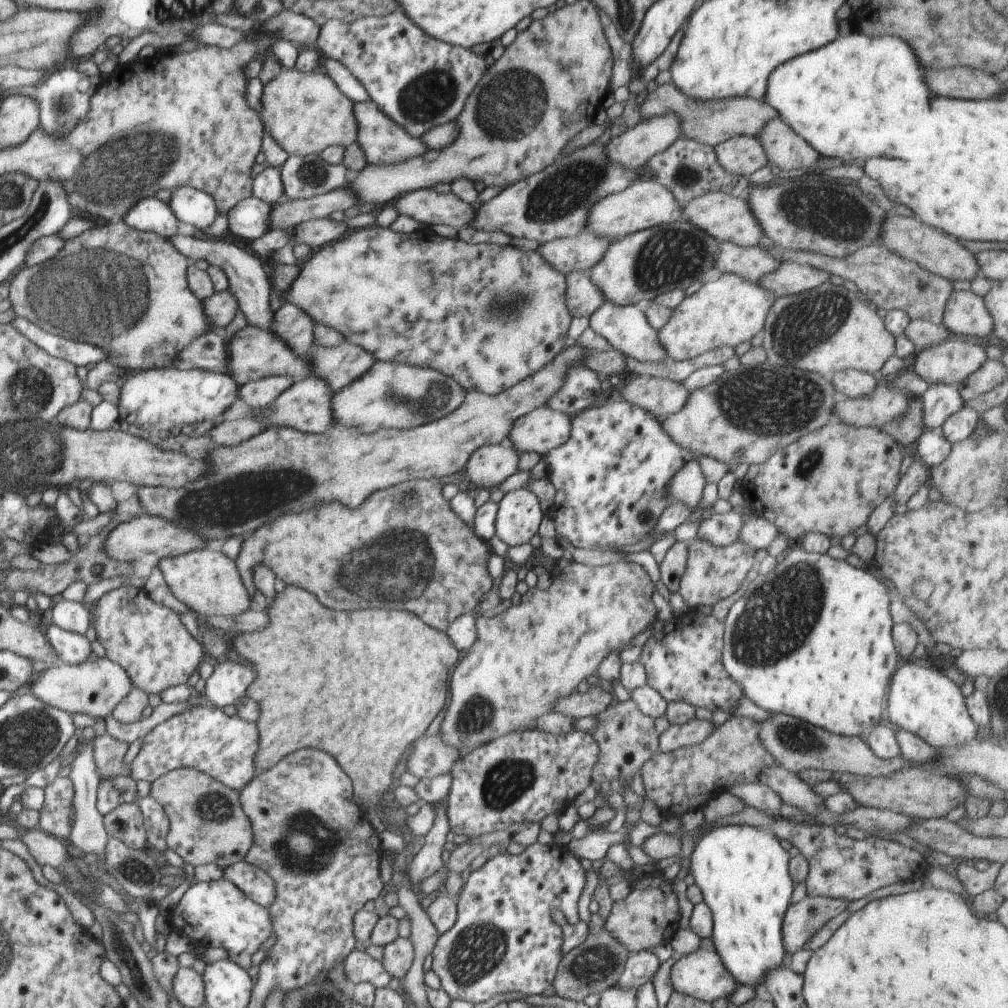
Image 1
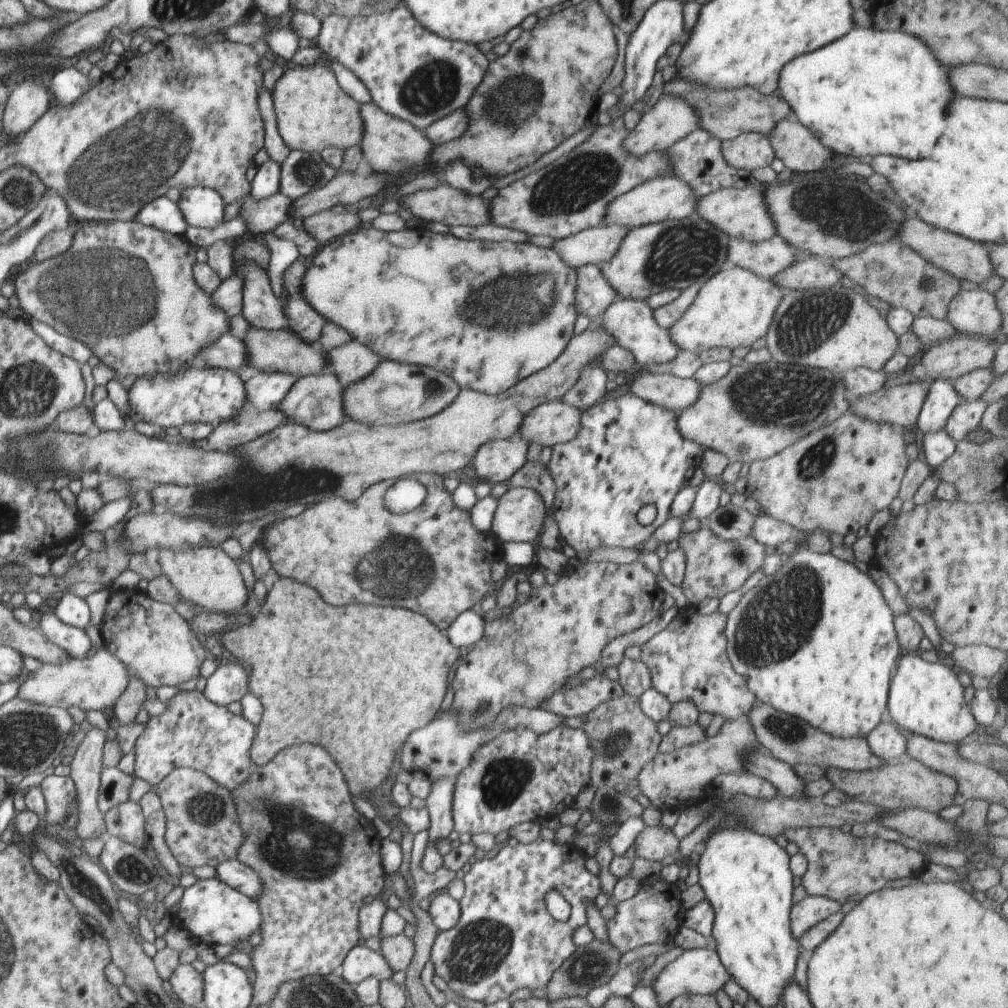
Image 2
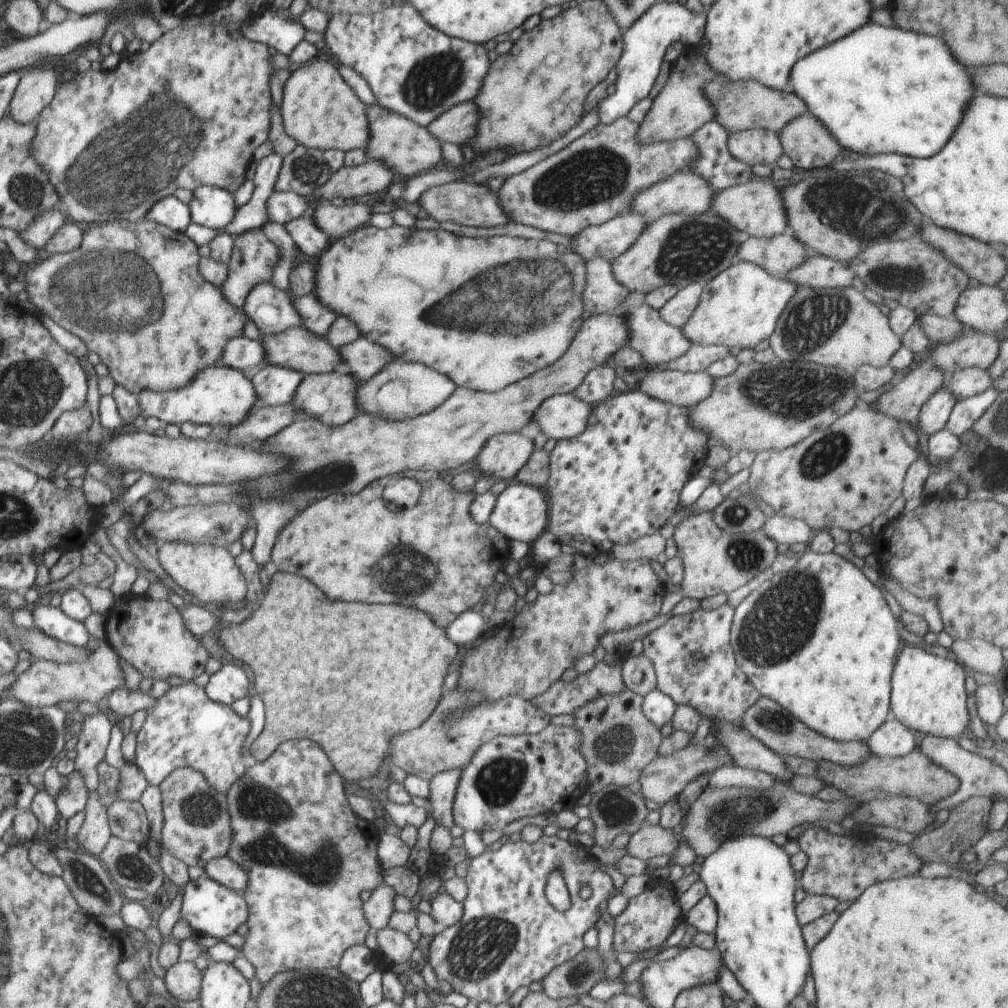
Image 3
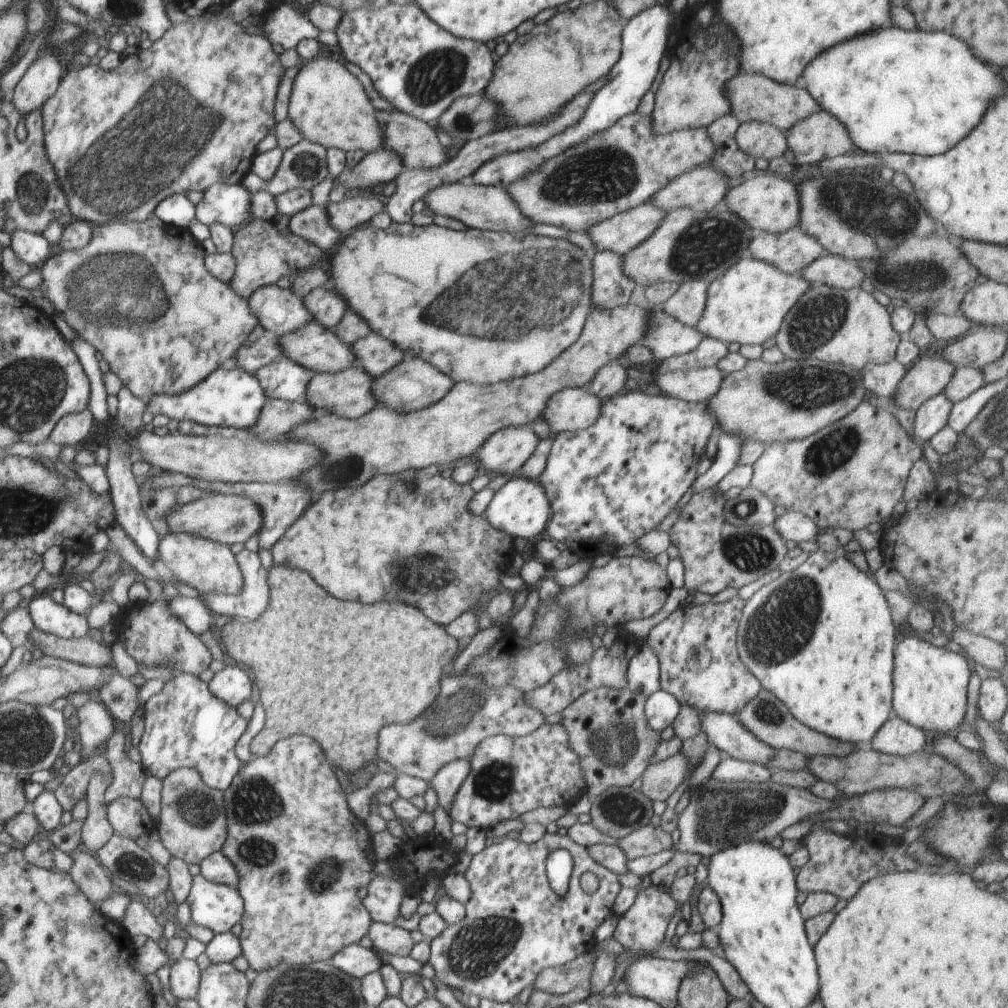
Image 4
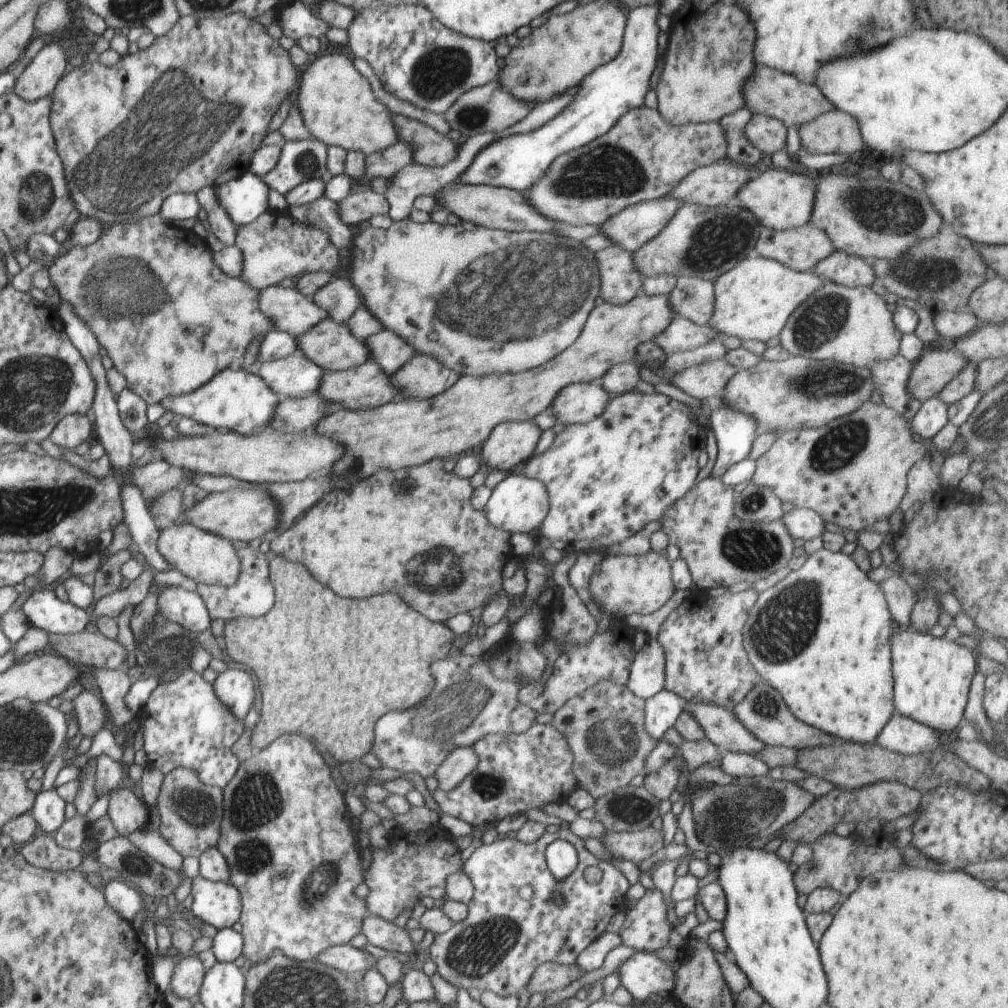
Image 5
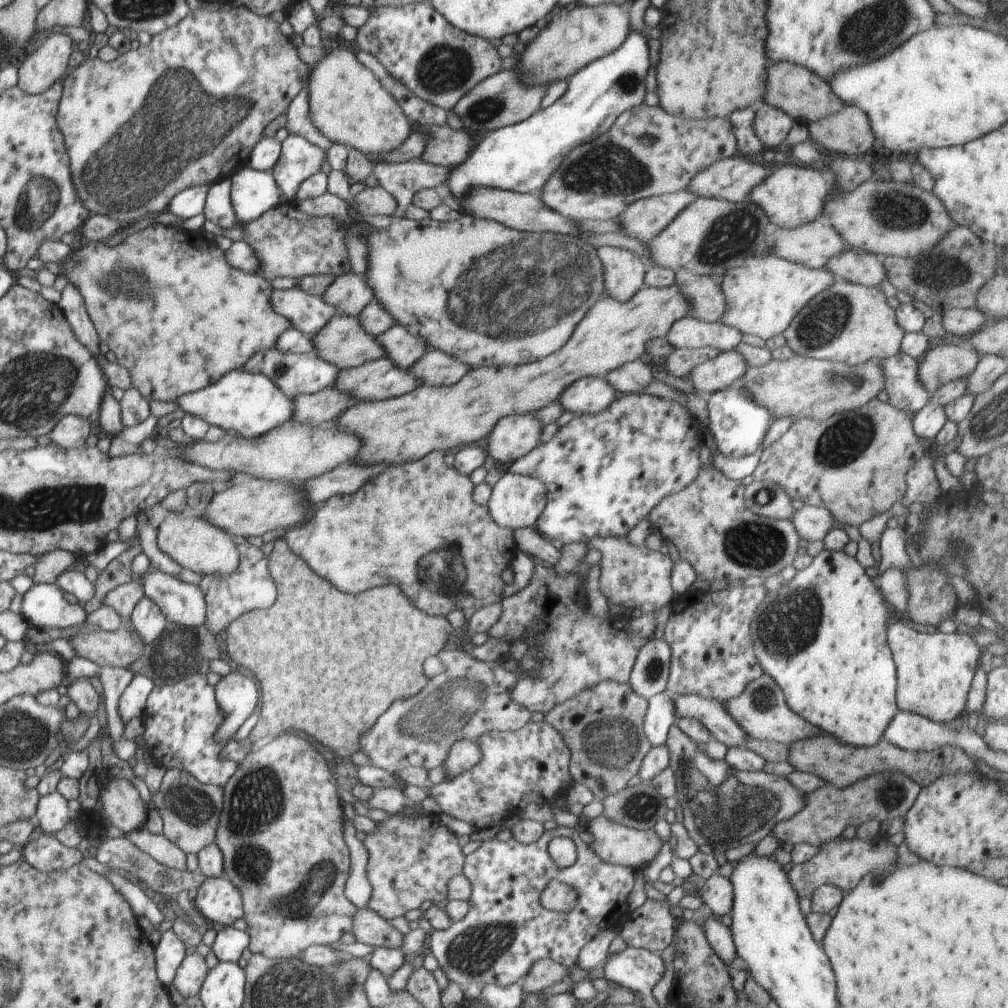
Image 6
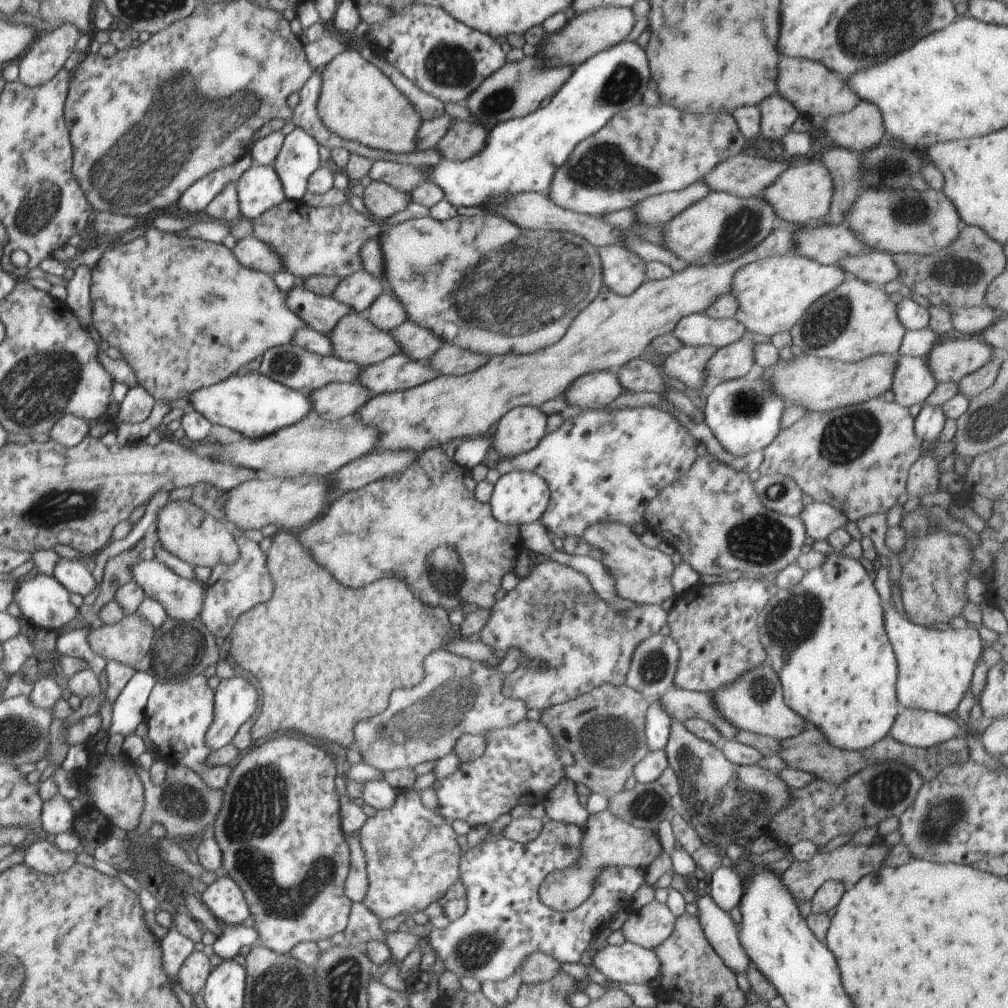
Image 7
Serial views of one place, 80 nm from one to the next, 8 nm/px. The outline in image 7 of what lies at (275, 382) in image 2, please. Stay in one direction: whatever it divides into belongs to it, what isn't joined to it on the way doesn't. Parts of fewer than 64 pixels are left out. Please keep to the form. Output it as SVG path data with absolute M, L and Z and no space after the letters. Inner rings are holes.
M289 343L266 351L258 372L292 390L300 390L304 394L309 394L332 382L357 382L362 370L364 370L364 366L358 366L354 362L345 362L335 357L315 354L296 344Z

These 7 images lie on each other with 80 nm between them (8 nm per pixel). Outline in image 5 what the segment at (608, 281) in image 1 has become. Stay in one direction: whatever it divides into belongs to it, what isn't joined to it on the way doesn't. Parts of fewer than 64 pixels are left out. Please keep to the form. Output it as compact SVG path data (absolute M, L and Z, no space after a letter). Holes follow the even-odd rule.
M737 201L723 206L683 204L658 236L633 253L634 266L642 279L655 276L696 276L715 281L735 268L742 260L760 257L756 240L763 225L758 218Z

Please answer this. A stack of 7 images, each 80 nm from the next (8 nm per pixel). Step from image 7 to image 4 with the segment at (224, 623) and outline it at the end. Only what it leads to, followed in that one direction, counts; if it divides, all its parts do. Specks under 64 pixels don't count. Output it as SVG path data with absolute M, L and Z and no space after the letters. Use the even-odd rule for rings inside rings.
M243 549L235 557L243 576L241 592L237 595L208 593L200 598L213 615L256 620L269 605L268 571L262 567L258 552Z

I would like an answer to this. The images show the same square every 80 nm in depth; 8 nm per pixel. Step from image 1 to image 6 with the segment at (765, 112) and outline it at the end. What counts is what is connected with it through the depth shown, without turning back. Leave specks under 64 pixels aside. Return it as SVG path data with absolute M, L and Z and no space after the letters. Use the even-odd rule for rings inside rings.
M779 61L770 62L769 67L769 84L766 84L766 94L764 94L764 102L790 114L795 122L808 124L824 119L839 113L847 107L844 100L836 96L836 92L832 92L827 78L820 78L820 74L810 72L804 66L792 64L792 62Z

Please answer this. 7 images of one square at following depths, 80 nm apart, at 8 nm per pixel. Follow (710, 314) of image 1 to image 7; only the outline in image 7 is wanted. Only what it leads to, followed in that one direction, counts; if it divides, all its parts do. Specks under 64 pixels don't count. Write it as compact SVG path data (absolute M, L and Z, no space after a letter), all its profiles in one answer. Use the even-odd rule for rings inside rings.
M789 253L753 261L740 268L732 280L732 292L738 300L735 320L742 322L749 333L774 336L794 328L813 302L836 290L846 272L836 265L818 264L816 260Z

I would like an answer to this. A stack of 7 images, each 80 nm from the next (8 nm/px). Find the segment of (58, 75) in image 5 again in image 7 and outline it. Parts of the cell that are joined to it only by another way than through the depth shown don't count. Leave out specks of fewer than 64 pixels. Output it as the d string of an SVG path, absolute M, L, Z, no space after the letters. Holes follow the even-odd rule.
M66 22L42 38L35 39L20 62L19 82L34 87L52 80L75 51L80 37L81 30Z

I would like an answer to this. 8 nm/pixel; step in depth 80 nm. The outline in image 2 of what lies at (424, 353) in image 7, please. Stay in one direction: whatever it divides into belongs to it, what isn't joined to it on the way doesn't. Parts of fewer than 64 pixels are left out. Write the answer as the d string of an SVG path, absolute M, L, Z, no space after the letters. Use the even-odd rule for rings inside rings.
M353 339L343 346L330 350L327 358L328 365L332 366L333 374L336 374L344 389L370 376L381 361L376 352Z

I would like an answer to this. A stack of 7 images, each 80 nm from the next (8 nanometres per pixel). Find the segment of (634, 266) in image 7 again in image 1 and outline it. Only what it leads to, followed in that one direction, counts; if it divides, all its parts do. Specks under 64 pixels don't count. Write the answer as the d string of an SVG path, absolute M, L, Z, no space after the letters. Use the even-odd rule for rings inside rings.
M589 270L571 272L566 275L566 280L568 280L566 300L573 318L590 318L606 302L600 288L590 280Z

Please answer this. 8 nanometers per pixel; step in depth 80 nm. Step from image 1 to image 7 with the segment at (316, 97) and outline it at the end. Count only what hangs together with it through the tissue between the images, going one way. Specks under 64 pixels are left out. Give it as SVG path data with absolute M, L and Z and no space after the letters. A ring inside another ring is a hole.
M352 49L344 50L322 69L318 116L332 134L394 154L417 152L416 134L424 124L394 80Z

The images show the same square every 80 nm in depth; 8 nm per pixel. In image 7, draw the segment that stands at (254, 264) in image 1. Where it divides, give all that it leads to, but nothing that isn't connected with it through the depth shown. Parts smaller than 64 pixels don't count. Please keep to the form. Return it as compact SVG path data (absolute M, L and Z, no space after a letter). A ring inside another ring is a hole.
M298 282L293 289L286 293L286 306L304 320L311 330L330 334L336 324L348 314L352 314L354 308L346 306L330 296L319 296L309 292L303 283Z

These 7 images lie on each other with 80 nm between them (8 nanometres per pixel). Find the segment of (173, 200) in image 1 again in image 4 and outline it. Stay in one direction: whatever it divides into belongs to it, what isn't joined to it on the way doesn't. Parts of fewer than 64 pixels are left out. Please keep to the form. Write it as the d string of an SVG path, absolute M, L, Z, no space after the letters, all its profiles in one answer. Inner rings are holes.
M213 184L195 204L195 219L206 226L220 223L236 230L250 222L251 196L245 184Z

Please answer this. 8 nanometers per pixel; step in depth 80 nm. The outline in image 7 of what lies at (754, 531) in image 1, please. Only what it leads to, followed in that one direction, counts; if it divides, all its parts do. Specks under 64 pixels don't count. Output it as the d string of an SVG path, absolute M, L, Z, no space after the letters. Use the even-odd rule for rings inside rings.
M826 502L808 504L799 516L804 520L806 534L815 541L827 540L832 532L848 524L848 518Z

